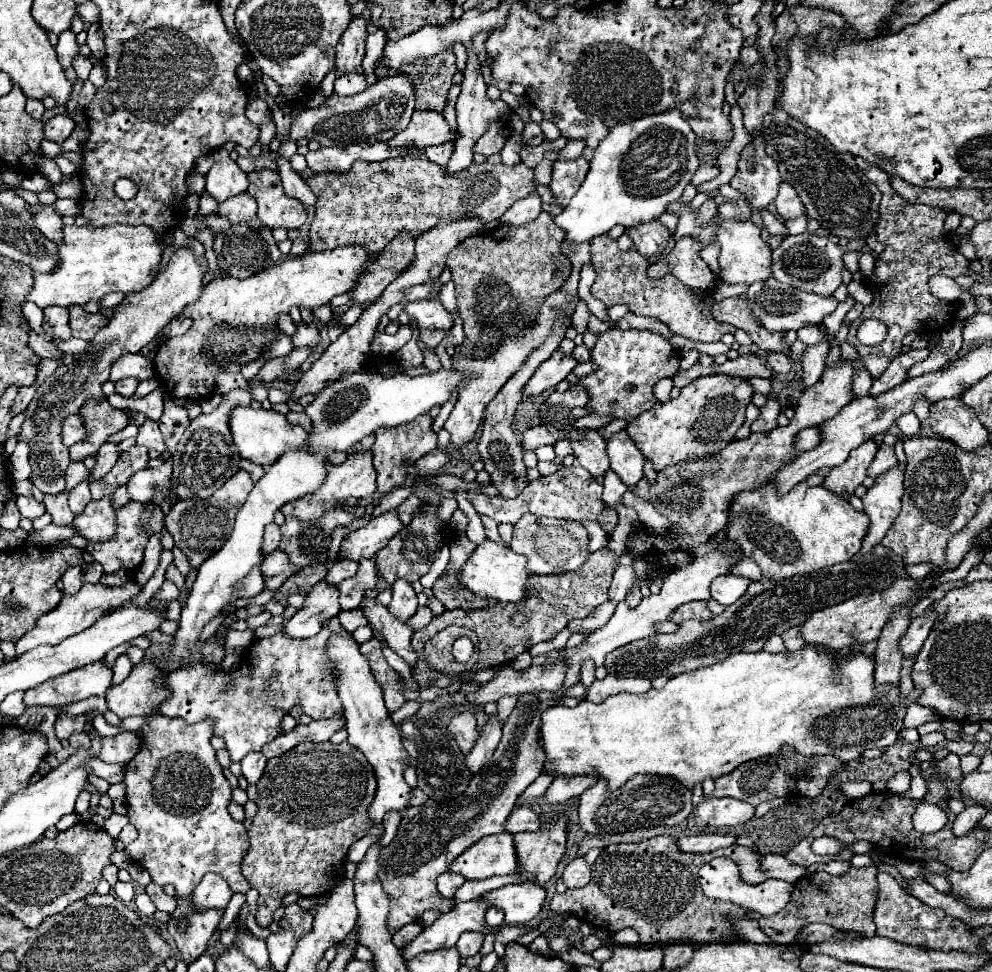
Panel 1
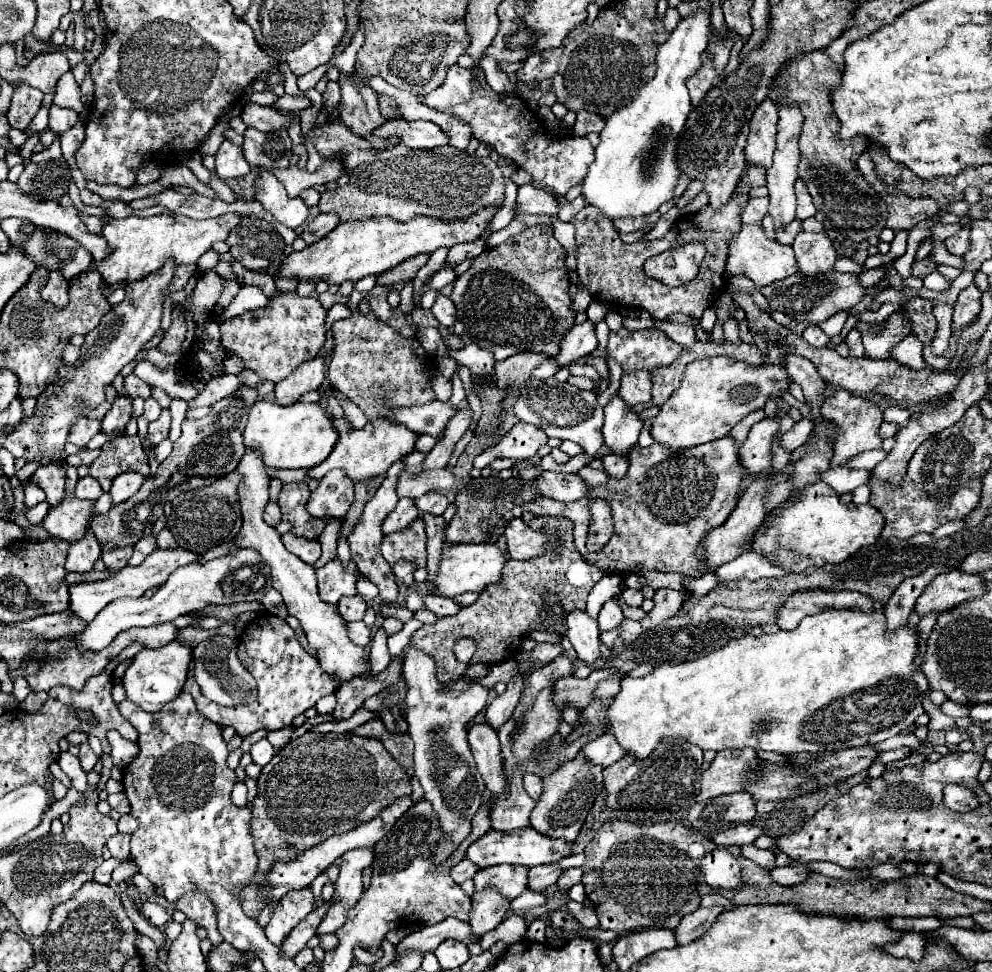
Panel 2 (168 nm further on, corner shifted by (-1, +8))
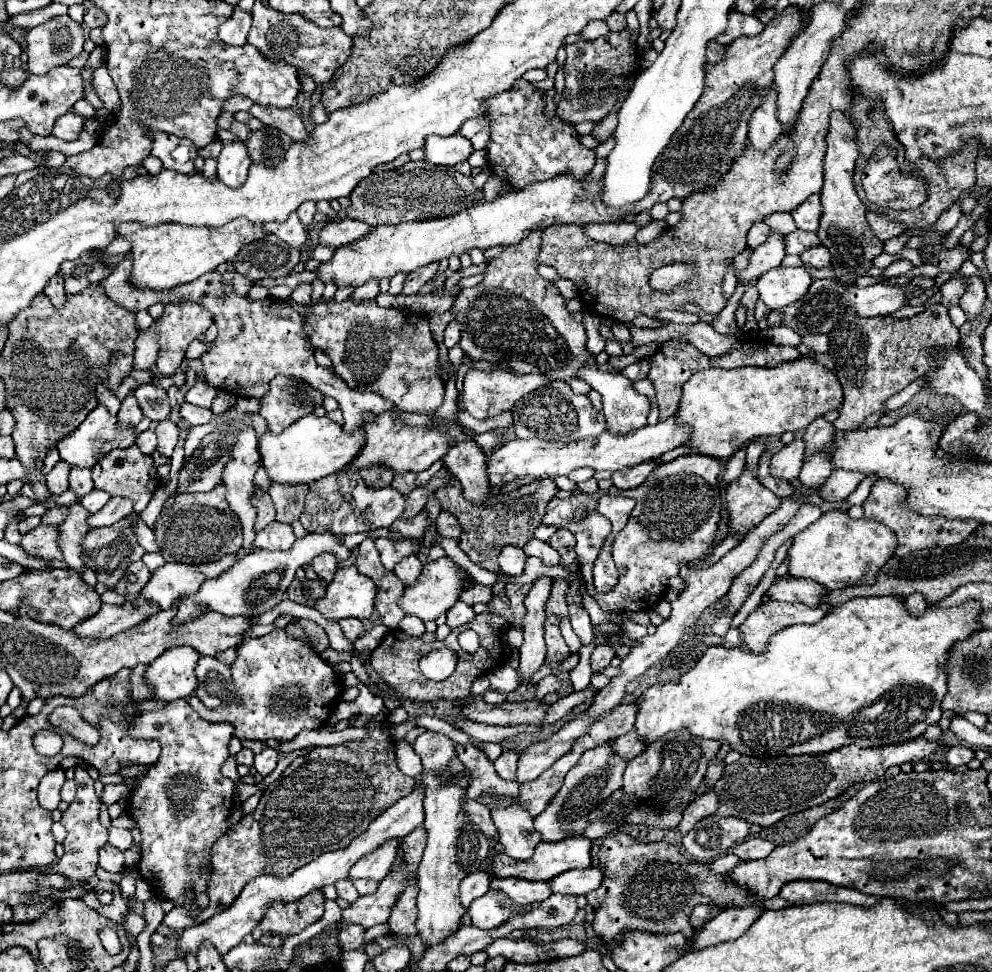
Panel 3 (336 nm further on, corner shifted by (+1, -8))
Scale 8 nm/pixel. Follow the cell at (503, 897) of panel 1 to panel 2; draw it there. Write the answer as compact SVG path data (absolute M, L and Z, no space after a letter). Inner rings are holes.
M541 864L541 866L533 866L529 870L529 876L527 876L527 888L531 892L543 892L547 890L551 884L557 882L559 874L563 870L555 864Z

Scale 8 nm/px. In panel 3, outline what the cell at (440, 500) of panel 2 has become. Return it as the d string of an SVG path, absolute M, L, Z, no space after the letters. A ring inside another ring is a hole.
M441 512L437 516L435 524L437 524L437 532L441 536L451 536L455 540L461 538L461 524L459 524L459 520L455 520L455 516L451 516L451 512Z

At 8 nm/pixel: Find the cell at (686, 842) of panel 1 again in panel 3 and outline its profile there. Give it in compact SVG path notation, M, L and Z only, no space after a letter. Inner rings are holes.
M749 838L733 848L733 854L739 856L739 860L759 860L769 856L775 850L775 844L765 838Z

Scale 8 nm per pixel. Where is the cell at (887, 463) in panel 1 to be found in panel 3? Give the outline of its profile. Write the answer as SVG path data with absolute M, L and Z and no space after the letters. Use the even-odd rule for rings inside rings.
M833 470L831 476L819 488L819 494L827 502L845 500L865 478L863 472L847 472L847 470Z

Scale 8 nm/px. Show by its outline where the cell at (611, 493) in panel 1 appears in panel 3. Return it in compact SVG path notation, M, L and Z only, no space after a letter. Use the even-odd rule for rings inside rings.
M647 462L647 464L639 464L635 468L625 468L621 472L613 472L611 476L611 482L621 488L621 490L627 490L627 488L637 488L639 484L643 484L643 480L659 466L659 462Z

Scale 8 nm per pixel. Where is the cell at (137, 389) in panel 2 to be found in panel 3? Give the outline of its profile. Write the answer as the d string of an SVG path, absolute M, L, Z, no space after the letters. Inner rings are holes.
M153 384L139 386L135 390L135 398L139 400L139 406L143 408L143 414L149 416L155 422L167 420L171 414L171 406L167 400L167 392L163 388L157 388Z

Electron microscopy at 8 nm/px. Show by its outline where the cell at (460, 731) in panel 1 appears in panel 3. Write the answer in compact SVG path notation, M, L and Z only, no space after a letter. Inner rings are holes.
M483 794L479 802L491 808L491 818L499 832L499 842L505 848L505 854L515 860L527 860L535 846L543 840L541 834L533 826L533 818L525 808L511 806L511 808L493 808L491 804L493 794Z

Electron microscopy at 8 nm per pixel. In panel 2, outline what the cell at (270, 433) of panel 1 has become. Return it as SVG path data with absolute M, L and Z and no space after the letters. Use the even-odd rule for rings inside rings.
M257 400L249 410L249 420L243 430L245 446L261 452L265 466L271 468L311 468L321 464L333 444L337 442L337 430L331 424L325 408L319 404L279 406L269 400Z

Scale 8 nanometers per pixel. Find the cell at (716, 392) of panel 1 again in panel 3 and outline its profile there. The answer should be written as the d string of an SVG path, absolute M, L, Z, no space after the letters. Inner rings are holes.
M805 354L793 362L781 362L773 368L743 366L733 370L701 370L691 376L683 386L683 398L679 406L679 424L695 426L695 436L689 444L701 454L715 458L729 458L745 442L759 436L779 436L783 432L795 432L797 428L807 428L817 416L825 416L829 410L837 410L843 404L843 390L833 370L825 368L815 360L815 356Z

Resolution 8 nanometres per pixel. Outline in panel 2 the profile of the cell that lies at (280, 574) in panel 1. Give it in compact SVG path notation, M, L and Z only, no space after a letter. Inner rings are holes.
M283 534L281 538L283 538L285 548L289 548L289 552L295 554L297 558L301 558L303 562L315 564L319 560L319 556L321 556L319 542L315 542L315 540L301 540L301 538L293 536L293 534Z

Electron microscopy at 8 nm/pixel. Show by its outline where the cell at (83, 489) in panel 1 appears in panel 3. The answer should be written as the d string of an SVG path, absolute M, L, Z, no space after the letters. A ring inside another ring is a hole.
M91 490L87 496L81 498L81 504L83 504L91 514L95 514L95 512L99 512L99 510L109 502L109 500L111 500L111 496L109 496L107 492Z

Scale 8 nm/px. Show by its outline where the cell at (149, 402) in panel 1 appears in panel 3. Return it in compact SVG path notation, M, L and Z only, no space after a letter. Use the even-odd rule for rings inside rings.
M151 430L141 432L141 434L139 434L139 440L137 440L137 446L139 446L141 454L151 456L151 454L155 452L155 448L157 448L157 438L155 438L155 432L151 432Z

